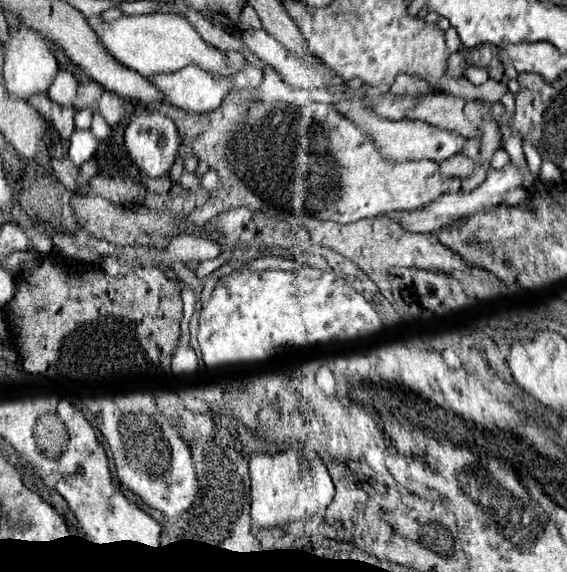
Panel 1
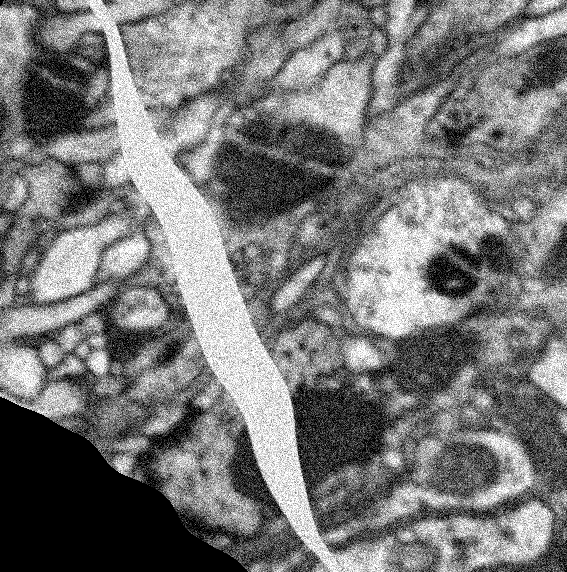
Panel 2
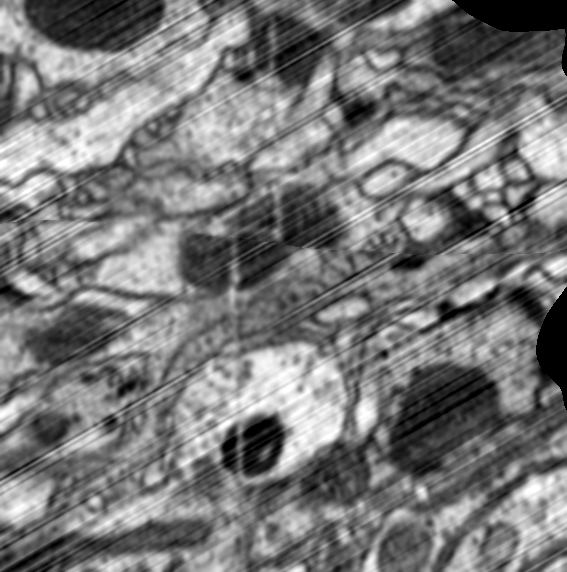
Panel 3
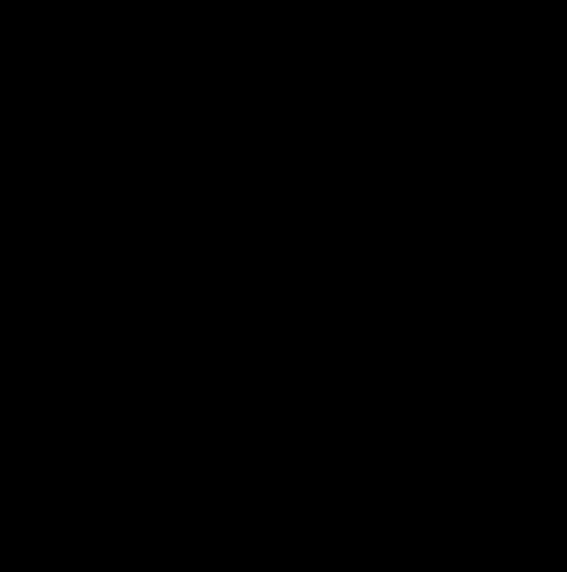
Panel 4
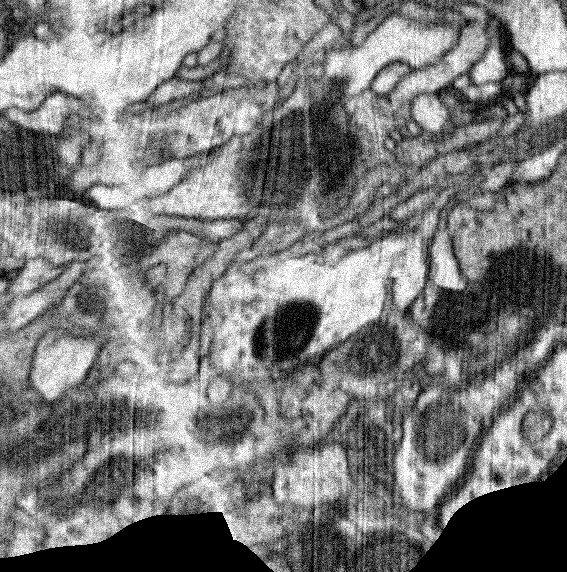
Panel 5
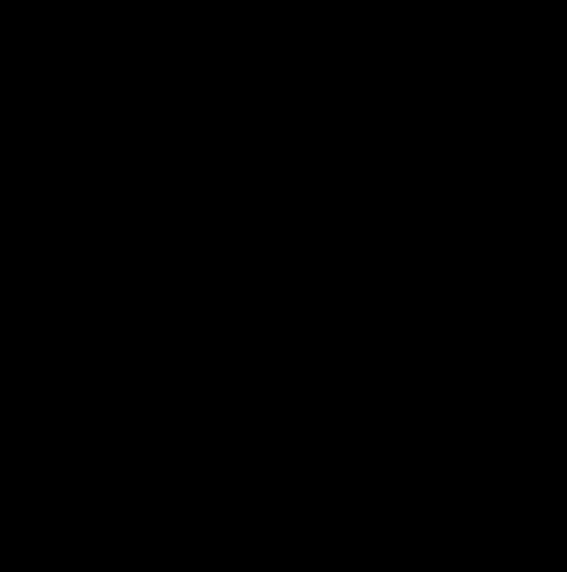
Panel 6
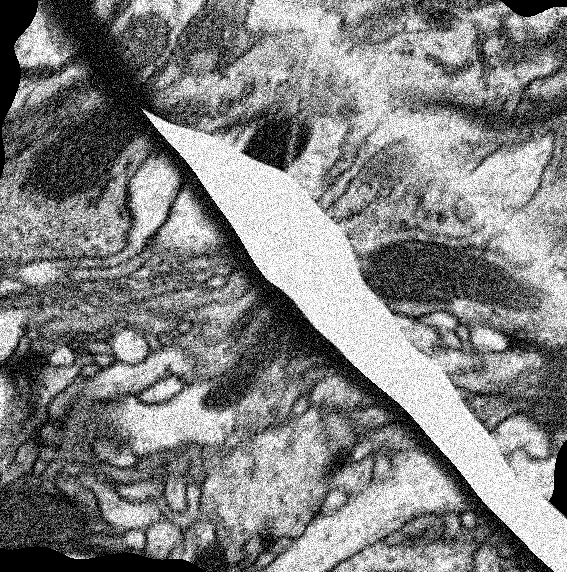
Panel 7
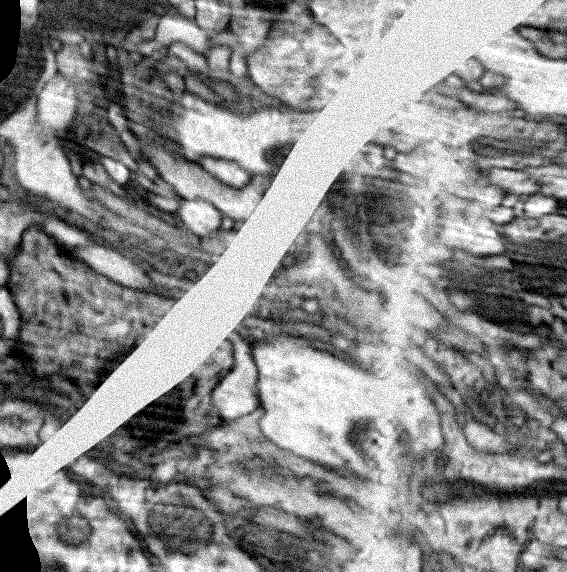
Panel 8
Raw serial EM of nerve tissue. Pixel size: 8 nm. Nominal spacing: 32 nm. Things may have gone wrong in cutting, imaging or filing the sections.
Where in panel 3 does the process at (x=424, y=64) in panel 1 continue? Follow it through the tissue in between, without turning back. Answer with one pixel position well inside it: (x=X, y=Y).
(x=231, y=121)

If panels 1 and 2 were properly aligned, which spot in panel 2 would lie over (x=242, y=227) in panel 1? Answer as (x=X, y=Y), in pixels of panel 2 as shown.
(x=323, y=226)

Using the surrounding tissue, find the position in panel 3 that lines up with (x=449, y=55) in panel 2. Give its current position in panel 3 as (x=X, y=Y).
(x=65, y=345)

